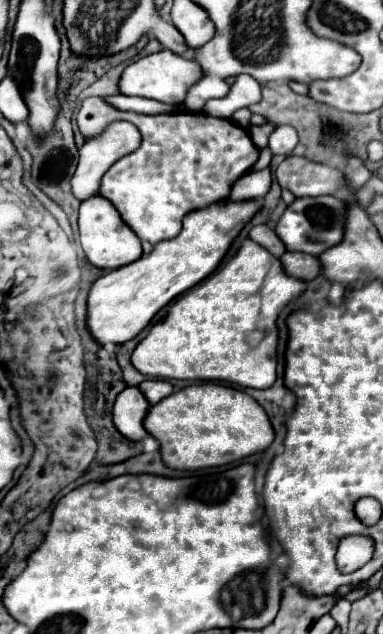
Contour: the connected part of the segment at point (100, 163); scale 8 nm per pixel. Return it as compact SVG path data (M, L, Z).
M115 121L101 135L85 141L85 145L79 149L79 165L77 165L77 171L75 171L73 179L71 179L73 197L77 197L79 201L85 201L89 197L95 197L97 191L99 191L101 177L105 175L105 171L117 159L121 159L123 155L129 155L131 151L135 151L139 145L141 145L141 133L137 131L137 127L133 127L127 121Z

